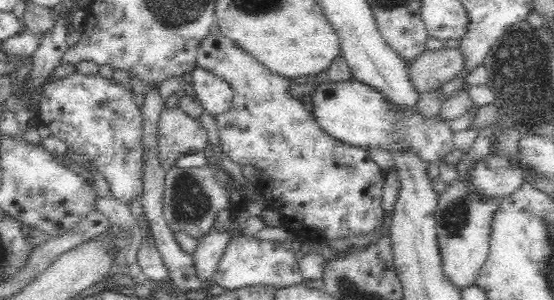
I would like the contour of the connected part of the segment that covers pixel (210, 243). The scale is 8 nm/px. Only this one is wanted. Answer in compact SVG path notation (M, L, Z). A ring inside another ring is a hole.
M211 232L198 239L197 249L191 255L195 272L201 282L214 279L219 260L231 239L229 232Z

